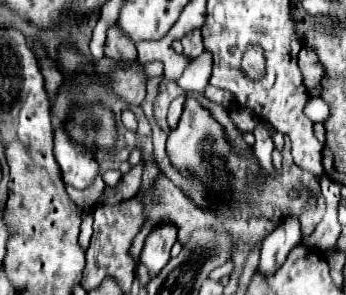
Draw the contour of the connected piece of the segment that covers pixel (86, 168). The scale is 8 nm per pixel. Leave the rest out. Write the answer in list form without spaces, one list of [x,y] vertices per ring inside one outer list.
[[[63,123],[55,129],[55,161],[59,163],[61,179],[65,185],[85,189],[99,175],[97,161],[89,153],[81,153],[81,149],[67,139],[61,127]]]

